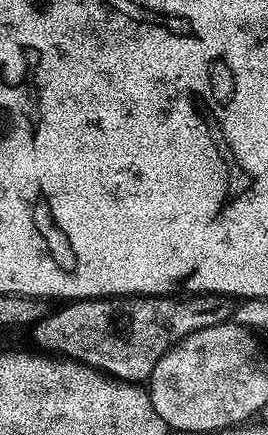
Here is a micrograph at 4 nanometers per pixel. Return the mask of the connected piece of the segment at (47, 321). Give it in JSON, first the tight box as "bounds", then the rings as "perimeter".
{"bounds":[30,295,234,384],"perimeter":[[[138,295],[135,297],[113,297],[110,299],[78,299],[65,302],[57,311],[49,310],[30,327],[32,339],[39,350],[56,357],[84,363],[96,371],[121,379],[124,383],[143,384],[154,373],[154,365],[178,341],[198,333],[198,329],[210,329],[210,325],[229,322],[234,303],[227,295]]]}

